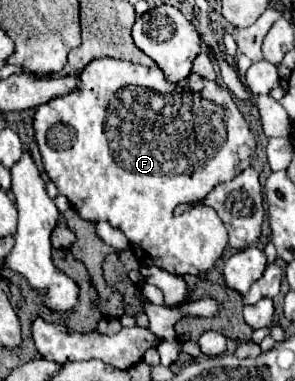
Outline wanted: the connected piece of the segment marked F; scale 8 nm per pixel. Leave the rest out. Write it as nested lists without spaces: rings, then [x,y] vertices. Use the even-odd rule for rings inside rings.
[[[105,56],[91,60],[79,72],[79,82],[73,92],[35,108],[33,132],[43,168],[57,186],[58,193],[69,200],[84,220],[106,221],[119,228],[145,266],[159,266],[179,276],[197,276],[207,272],[223,254],[227,230],[213,208],[199,206],[185,214],[175,214],[175,208],[205,198],[213,186],[235,178],[251,166],[255,138],[227,88],[197,74],[171,84],[157,66],[145,68]],[[121,196],[129,200],[131,212],[127,216],[125,210],[121,216]]]

